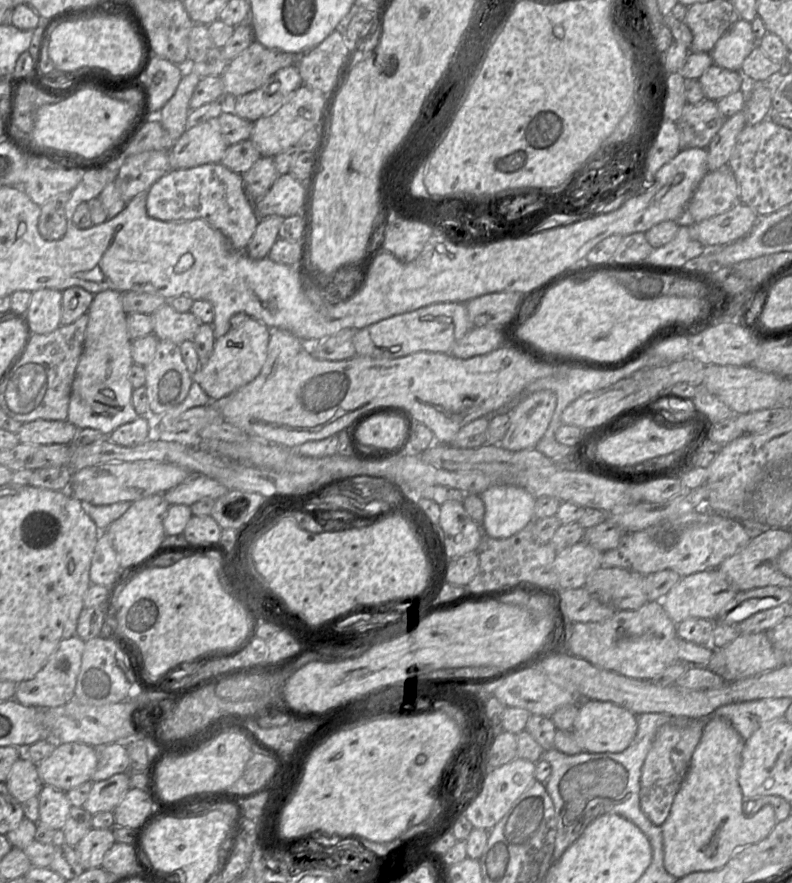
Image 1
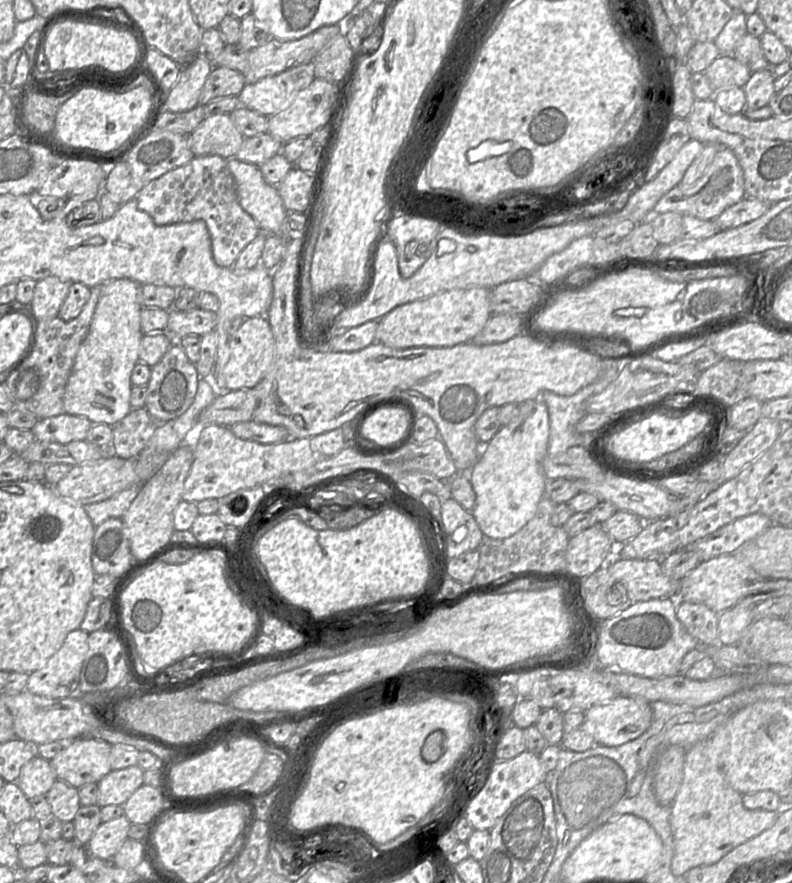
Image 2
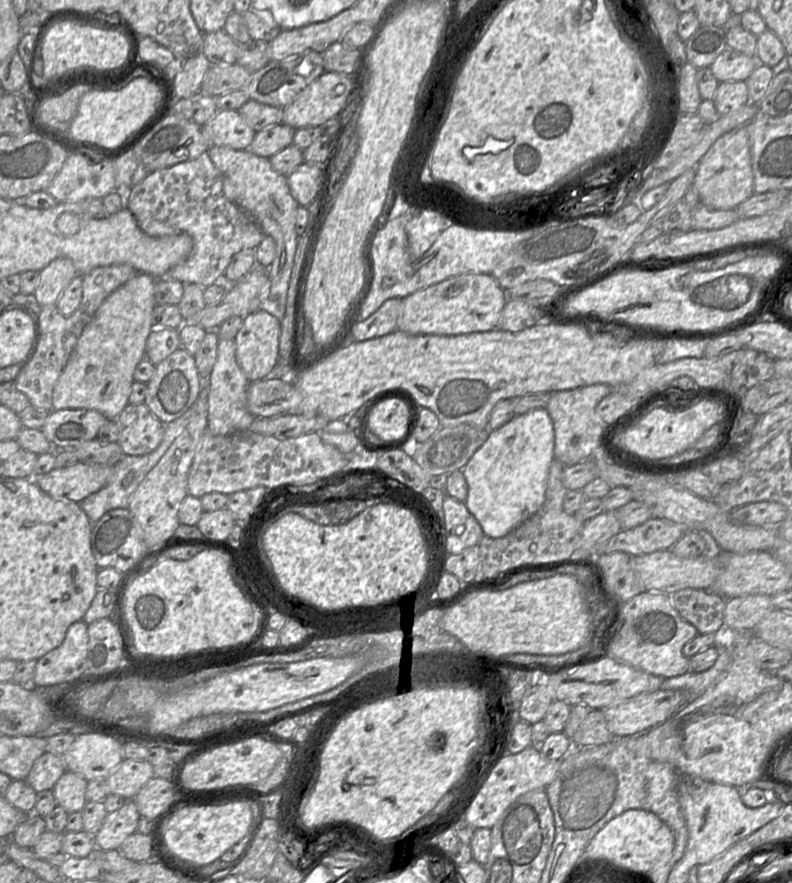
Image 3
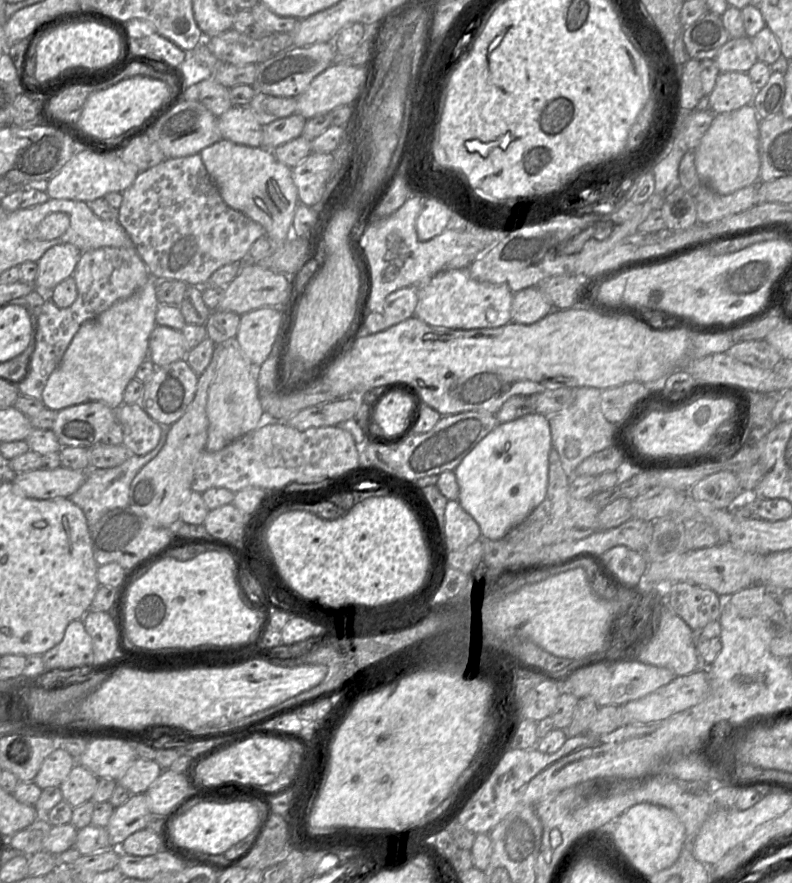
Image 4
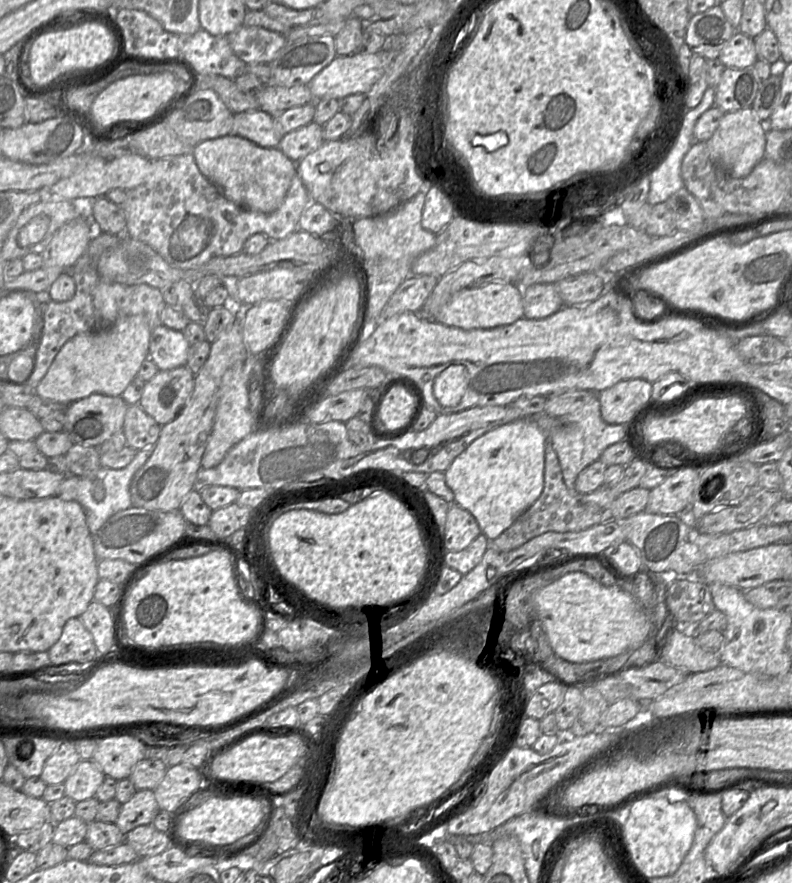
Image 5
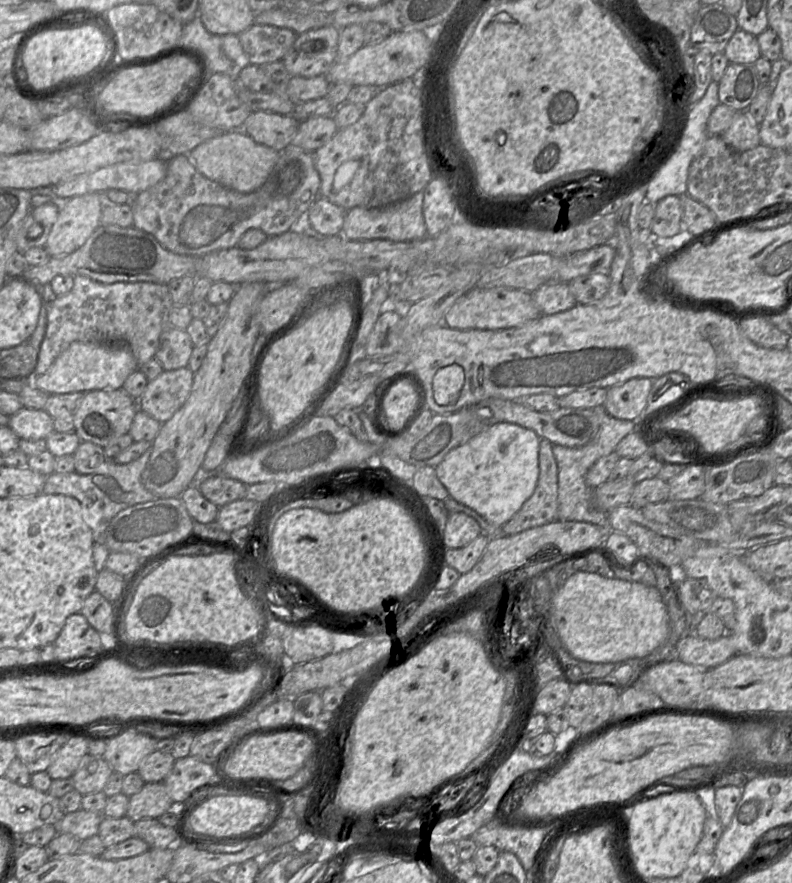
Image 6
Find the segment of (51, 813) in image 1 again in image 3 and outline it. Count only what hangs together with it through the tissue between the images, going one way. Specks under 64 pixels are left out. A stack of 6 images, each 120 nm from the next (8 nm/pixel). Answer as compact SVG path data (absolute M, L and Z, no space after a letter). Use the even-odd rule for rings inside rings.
M66 771L52 788L58 806L68 814L82 811L86 800L88 781L82 776Z

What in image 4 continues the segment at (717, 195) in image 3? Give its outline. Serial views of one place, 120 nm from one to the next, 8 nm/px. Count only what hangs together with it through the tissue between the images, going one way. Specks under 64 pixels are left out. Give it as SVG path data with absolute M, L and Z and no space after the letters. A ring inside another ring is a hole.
M752 104L728 113L715 114L710 128L694 150L697 173L711 190L728 195L758 181L761 166L760 121Z

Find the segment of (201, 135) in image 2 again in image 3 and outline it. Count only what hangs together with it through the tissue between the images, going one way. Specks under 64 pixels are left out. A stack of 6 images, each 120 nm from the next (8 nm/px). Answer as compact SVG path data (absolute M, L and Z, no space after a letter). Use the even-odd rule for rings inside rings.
M235 110L218 111L202 129L210 146L224 146L235 150L248 150L256 134Z

